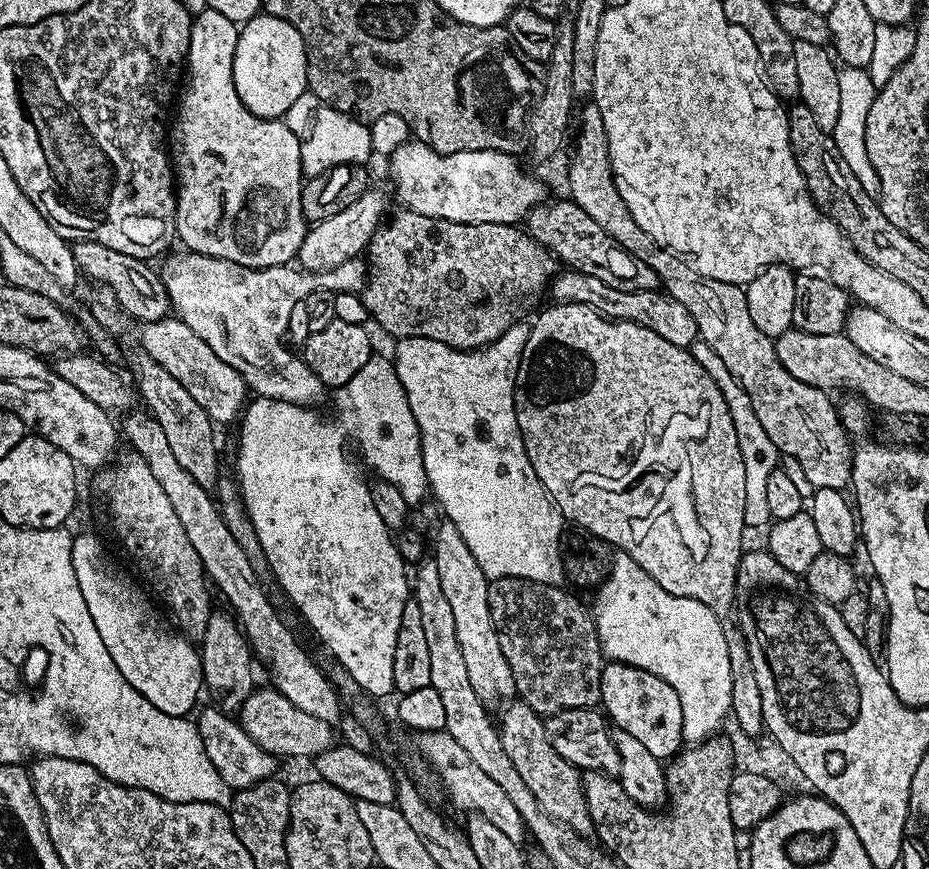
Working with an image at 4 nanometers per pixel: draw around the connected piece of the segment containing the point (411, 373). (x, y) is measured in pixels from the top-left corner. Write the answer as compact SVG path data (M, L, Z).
M514 323L510 326L510 330L506 330L506 334L499 336L494 343L475 350L457 350L425 336L400 338L395 341L396 356L394 355L394 363L398 378L406 390L410 410L418 422L420 445L424 455L424 469L428 474L428 486L431 495L433 497L436 495L436 500L440 503L441 510L444 511L443 515L450 522L454 522L454 526L458 526L458 534L462 534L462 538L466 538L466 546L470 546L470 554L474 554L474 558L478 558L478 566L482 566L482 570L488 575L489 581L497 580L503 576L513 576L523 580L537 580L543 584L560 586L566 580L562 555L562 541L566 536L566 531L564 532L566 521L560 515L560 510L556 507L556 501L548 495L548 492L542 486L538 474L534 474L534 466L526 454L526 446L516 417L516 375L520 372L522 354L526 350L526 342L530 338L531 329L531 323Z

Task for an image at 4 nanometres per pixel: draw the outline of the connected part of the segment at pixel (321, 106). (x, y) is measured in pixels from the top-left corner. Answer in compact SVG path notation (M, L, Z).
M304 92L302 98L298 98L294 106L290 106L286 123L288 129L298 138L305 177L317 176L343 164L367 165L368 159L373 159L369 125L347 112L339 112L334 106L322 102L322 98L318 98L313 92Z

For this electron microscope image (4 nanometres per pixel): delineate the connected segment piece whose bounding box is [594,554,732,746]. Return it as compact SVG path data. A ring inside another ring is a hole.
M623 554L617 555L608 581L600 585L595 596L594 619L605 657L618 664L630 664L646 670L672 687L682 702L682 734L689 745L713 739L732 711L730 650L726 646L726 628L722 621L702 602L662 590L662 586L658 586L658 582L654 582L654 578L650 578L650 574L634 562L634 558Z

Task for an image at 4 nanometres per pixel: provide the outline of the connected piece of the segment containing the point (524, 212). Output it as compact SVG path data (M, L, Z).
M412 138L392 152L390 163L392 178L396 182L401 198L404 199L403 207L409 212L426 214L430 218L446 218L450 222L463 224L519 225L532 209L539 208L545 203L546 196L543 182L524 172L523 166L516 159L513 153L495 152L489 148L458 154L442 154L435 152L429 144Z

